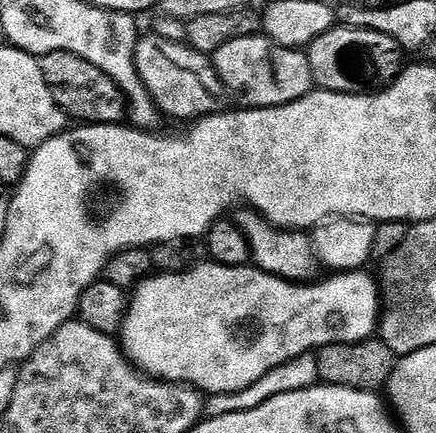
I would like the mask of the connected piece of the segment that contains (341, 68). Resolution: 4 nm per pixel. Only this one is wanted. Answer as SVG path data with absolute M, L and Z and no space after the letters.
M331 27L305 48L315 87L342 95L370 95L390 87L405 66L405 52L393 37L364 27Z

